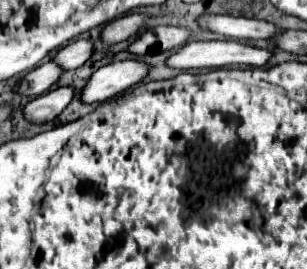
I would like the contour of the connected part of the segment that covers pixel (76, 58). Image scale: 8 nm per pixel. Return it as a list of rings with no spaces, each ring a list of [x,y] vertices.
[[[76,40],[58,52],[54,62],[58,62],[66,70],[74,70],[74,68],[80,68],[84,62],[88,62],[92,54],[94,54],[92,40]]]

